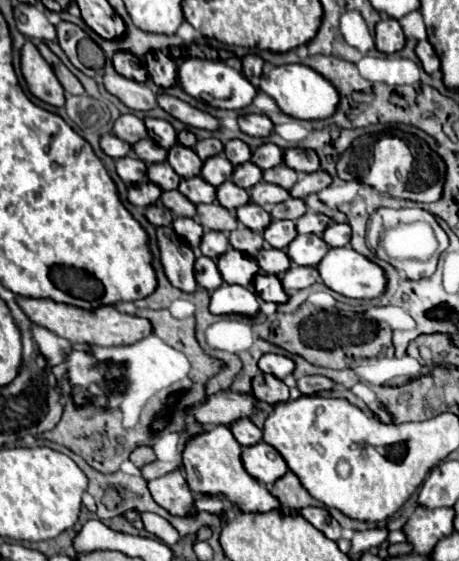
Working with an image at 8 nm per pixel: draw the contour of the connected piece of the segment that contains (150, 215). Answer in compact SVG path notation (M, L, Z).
M160 203L148 207L146 219L152 225L156 225L156 227L160 227L160 225L172 225L172 213L168 209L164 209L164 205L160 205Z

